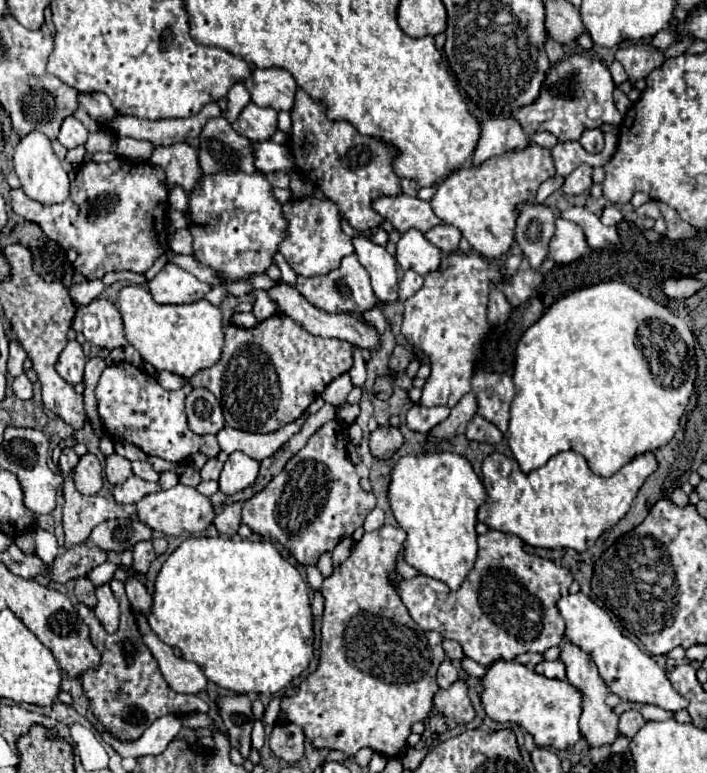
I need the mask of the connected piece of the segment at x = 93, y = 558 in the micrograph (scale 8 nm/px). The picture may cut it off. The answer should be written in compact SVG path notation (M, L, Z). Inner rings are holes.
M81 543L81 545L67 549L61 557L55 557L55 561L49 567L49 575L57 583L67 583L69 579L85 577L93 567L105 561L107 561L105 551L89 543Z

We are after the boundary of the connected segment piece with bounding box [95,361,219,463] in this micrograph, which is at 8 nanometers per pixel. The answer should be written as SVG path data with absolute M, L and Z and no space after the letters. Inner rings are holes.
M117 363L105 367L101 379L95 387L95 397L99 405L99 417L111 439L129 441L143 449L147 455L161 457L165 461L185 461L193 453L205 453L207 457L217 457L217 437L197 435L189 429L183 399L193 387L183 385L177 391L163 389L151 375L143 373L131 363Z

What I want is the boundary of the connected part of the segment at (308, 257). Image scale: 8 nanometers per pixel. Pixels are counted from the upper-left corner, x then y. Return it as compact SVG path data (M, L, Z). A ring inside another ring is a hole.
M317 197L291 199L281 207L281 213L287 221L287 229L283 241L279 243L279 253L287 259L287 263L293 267L297 275L303 277L327 275L329 271L341 265L341 259L345 255L353 253L351 237L343 233L339 209L333 201L317 199Z

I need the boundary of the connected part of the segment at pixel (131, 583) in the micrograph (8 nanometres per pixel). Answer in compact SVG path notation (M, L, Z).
M135 570L127 574L127 580L124 583L126 595L131 607L148 617L152 605L152 595L147 592L145 586L136 578L136 574Z

